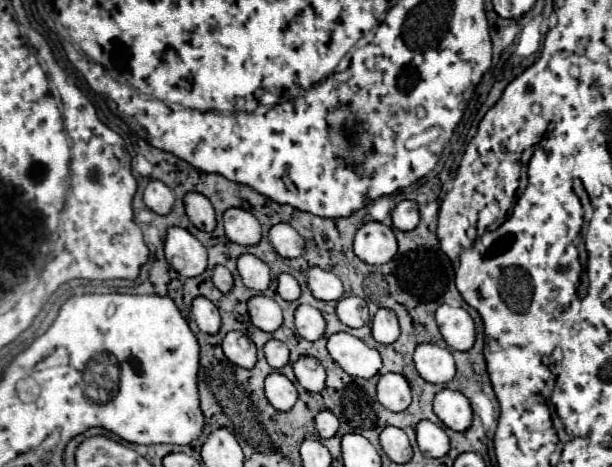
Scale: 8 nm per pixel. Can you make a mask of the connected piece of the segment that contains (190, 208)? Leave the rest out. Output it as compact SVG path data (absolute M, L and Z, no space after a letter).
M187 194L185 196L185 212L195 228L205 230L205 232L215 230L215 226L217 226L215 210L203 194Z

